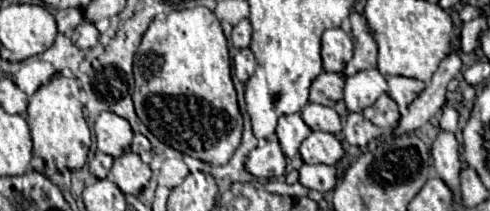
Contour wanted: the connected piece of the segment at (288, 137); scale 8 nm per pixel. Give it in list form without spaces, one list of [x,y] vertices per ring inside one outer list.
[[[290,114],[290,116],[282,116],[278,120],[278,128],[276,128],[276,136],[278,136],[278,142],[282,146],[282,152],[286,158],[292,158],[302,140],[310,136],[310,128],[304,124],[304,120],[300,118],[300,114]]]

